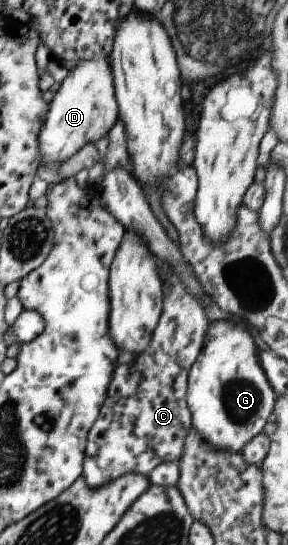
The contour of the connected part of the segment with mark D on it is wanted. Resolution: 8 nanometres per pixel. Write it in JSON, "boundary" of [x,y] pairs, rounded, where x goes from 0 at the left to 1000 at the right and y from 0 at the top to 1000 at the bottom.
{"boundary":[[[382,105],[285,110],[219,147],[188,174],[135,244],[142,303],[194,306],[278,277],[299,264],[330,264],[389,237],[413,215],[413,196]]]}

